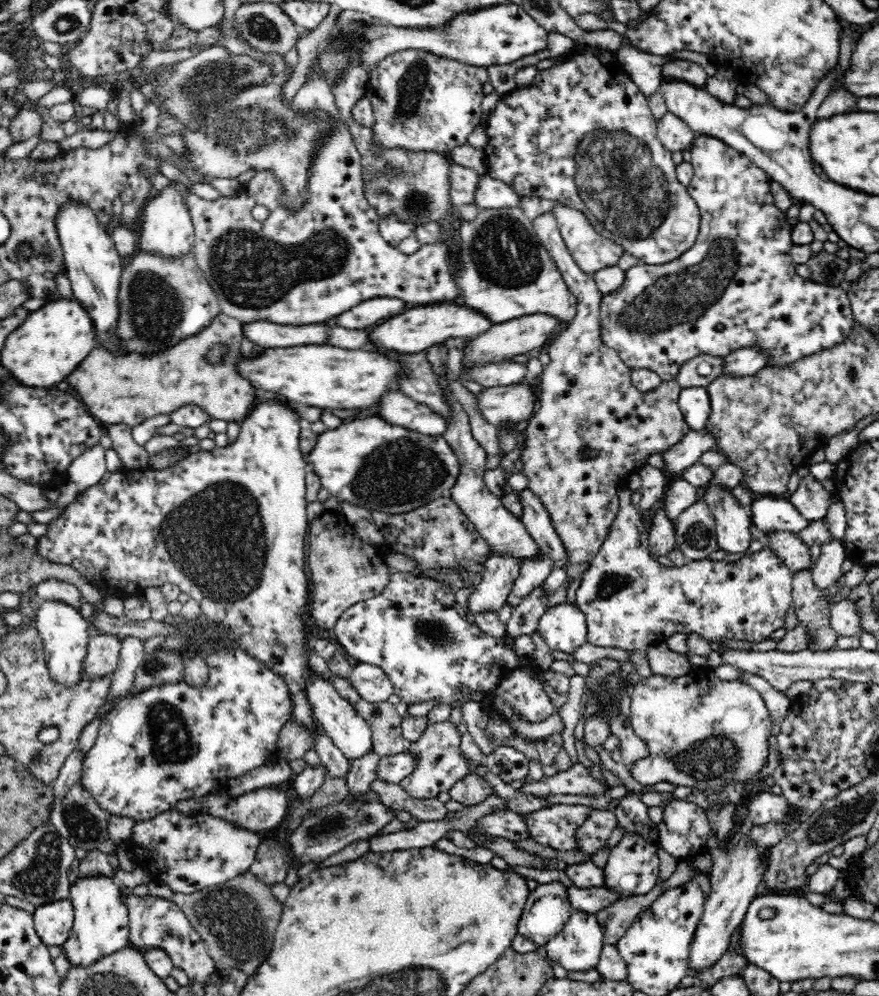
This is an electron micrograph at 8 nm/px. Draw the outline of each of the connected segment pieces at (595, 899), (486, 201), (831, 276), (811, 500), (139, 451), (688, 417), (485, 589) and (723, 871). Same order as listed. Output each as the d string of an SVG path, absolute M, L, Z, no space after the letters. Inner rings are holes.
M575 886L568 888L568 901L570 901L570 905L572 905L575 911L588 912L594 915L600 912L600 910L604 910L606 906L610 906L610 904L614 904L616 901L624 900L624 898L630 897L622 897L622 895L606 888L606 886L590 889L577 888Z
M481 175L475 192L476 203L482 209L502 210L502 208L520 208L519 194L505 182Z
M824 250L808 259L806 266L812 270L813 279L818 284L838 287L844 280L844 273L849 267L849 261L842 259L836 253Z
M808 475L800 482L798 490L786 497L806 521L812 522L825 516L831 494L824 491L818 480Z
M110 425L105 427L105 432L112 440L112 448L118 453L124 468L148 468L149 456L144 446L138 446L132 438L132 427Z
M704 387L681 388L678 407L691 431L702 431L711 414L710 398Z
M490 545L489 548L489 556L482 562L482 582L472 591L468 601L468 608L474 614L484 610L498 612L507 603L521 569L520 557L498 553Z
M743 835L739 844L730 852L726 853L724 849L714 846L706 847L704 851L712 858L709 875L711 892L705 898L704 911L692 936L693 942L689 945L686 968L693 977L715 967L718 960L729 950L731 940L744 921L751 902L758 897L756 888L766 870L764 853L756 851L754 843L750 843L746 835Z

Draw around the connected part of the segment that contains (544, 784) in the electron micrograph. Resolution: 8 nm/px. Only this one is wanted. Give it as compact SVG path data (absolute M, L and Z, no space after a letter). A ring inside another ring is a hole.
M580 762L552 776L544 775L532 783L524 782L518 791L546 800L549 796L557 794L599 797L612 792L604 780L594 777Z

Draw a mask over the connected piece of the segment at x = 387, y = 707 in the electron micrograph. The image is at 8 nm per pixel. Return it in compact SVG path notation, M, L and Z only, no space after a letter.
M360 699L354 708L363 719L366 719L373 732L373 751L376 755L394 756L407 750L411 742L403 737L403 718L396 711L395 704L389 701L373 703Z

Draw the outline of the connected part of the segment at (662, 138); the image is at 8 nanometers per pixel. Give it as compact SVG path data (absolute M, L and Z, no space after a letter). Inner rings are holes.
M666 112L657 124L658 140L671 152L681 152L690 148L694 131L688 123L673 112Z

